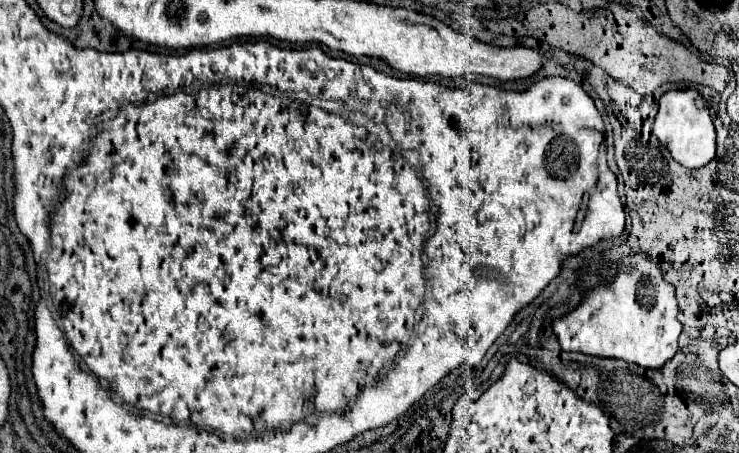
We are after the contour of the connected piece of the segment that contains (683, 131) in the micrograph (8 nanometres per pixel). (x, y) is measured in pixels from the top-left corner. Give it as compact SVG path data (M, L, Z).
M696 89L664 93L660 97L660 109L652 129L660 143L668 147L672 157L688 169L704 167L716 155L716 129L710 117L710 107Z

